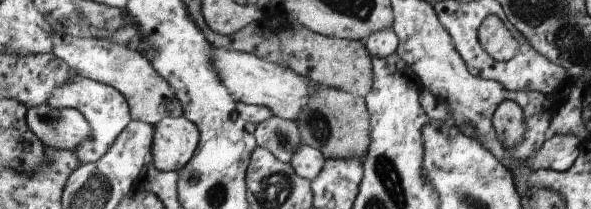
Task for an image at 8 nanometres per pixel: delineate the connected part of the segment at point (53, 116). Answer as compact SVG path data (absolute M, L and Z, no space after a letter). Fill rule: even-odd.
M48 103L39 105L37 108L27 107L25 121L29 129L33 131L33 134L36 135L37 139L39 139L44 146L54 149L76 152L76 150L92 136L91 123L88 122L88 119L85 118L79 110L74 108L53 109Z

